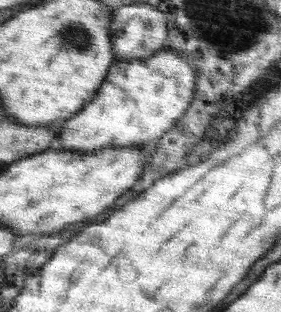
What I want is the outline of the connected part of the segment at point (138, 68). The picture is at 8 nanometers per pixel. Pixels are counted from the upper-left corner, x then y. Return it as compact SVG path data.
M167 47L155 52L150 58L117 62L109 68L107 77L101 89L95 93L93 101L87 103L74 117L65 120L64 127L57 137L57 140L64 144L61 151L97 153L107 148L142 147L155 138L161 138L187 112L195 93L195 77L195 64L191 64L179 52L173 52Z

